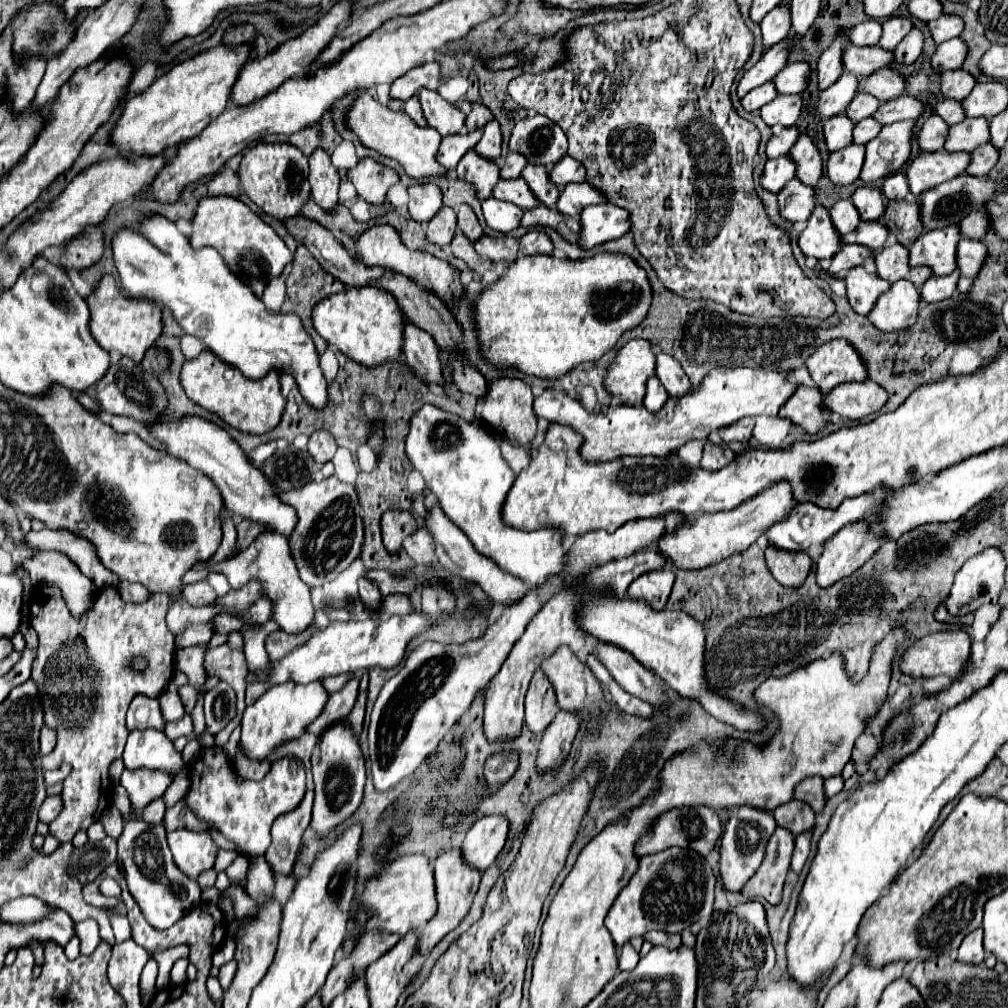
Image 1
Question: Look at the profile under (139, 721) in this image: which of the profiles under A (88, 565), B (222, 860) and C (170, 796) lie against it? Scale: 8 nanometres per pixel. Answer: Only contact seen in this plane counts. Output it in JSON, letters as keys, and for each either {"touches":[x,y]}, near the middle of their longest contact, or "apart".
{"A":"apart","B":"apart","C":"apart"}

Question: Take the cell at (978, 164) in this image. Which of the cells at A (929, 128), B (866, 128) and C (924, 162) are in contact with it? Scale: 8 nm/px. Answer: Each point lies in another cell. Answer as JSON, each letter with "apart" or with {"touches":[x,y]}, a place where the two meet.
{"A":"apart","B":"apart","C":{"touches":[968,163]}}

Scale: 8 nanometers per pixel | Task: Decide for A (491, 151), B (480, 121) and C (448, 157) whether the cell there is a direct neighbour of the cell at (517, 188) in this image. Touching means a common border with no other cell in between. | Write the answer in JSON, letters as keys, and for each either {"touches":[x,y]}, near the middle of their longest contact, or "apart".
{"A":"apart","B":"apart","C":"apart"}

